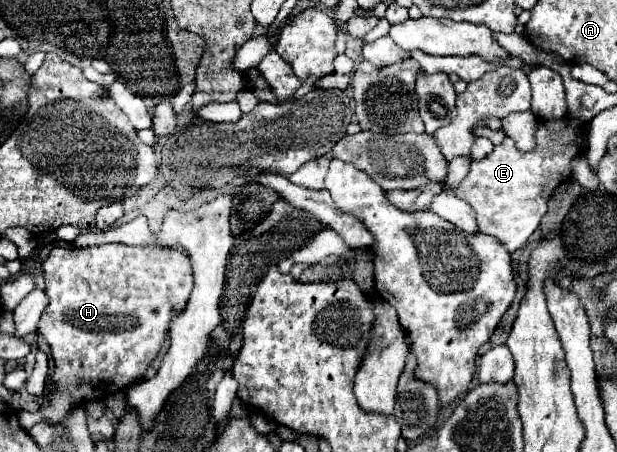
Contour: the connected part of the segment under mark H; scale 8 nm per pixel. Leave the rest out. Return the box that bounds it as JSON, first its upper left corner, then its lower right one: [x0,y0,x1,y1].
[18,243,194,431]

